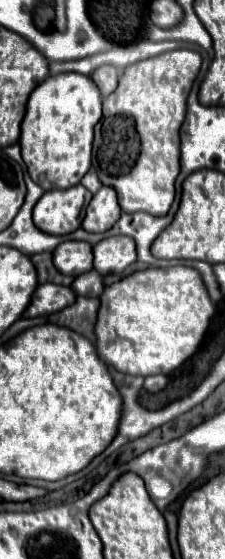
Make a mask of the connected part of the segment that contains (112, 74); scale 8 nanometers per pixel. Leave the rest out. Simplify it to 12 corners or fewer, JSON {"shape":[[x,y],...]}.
{"shape":[[102,66],[92,74],[102,98],[116,90],[120,70]]}

